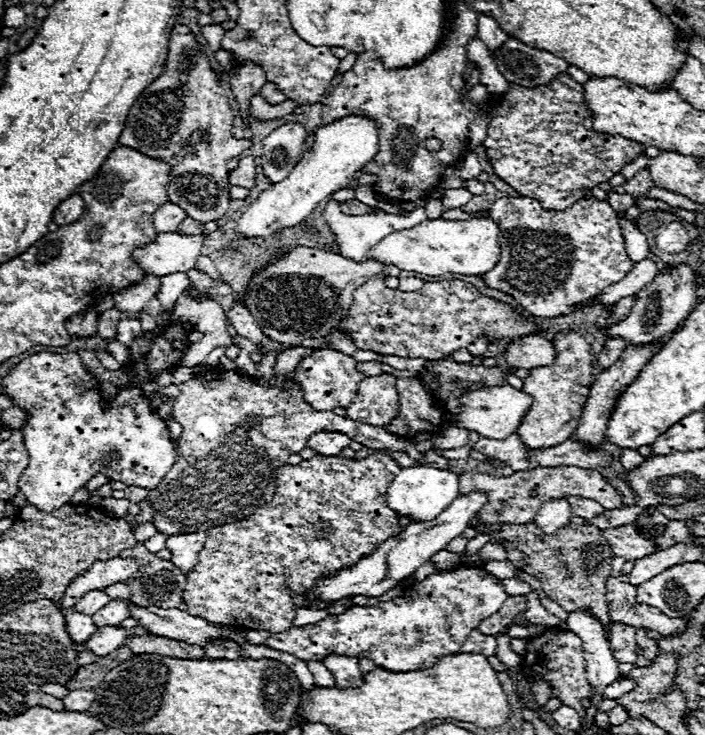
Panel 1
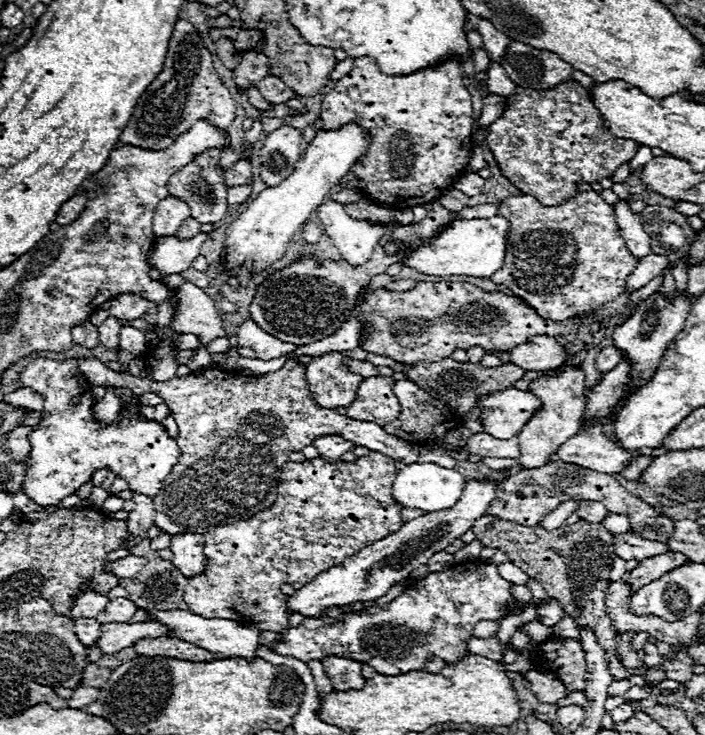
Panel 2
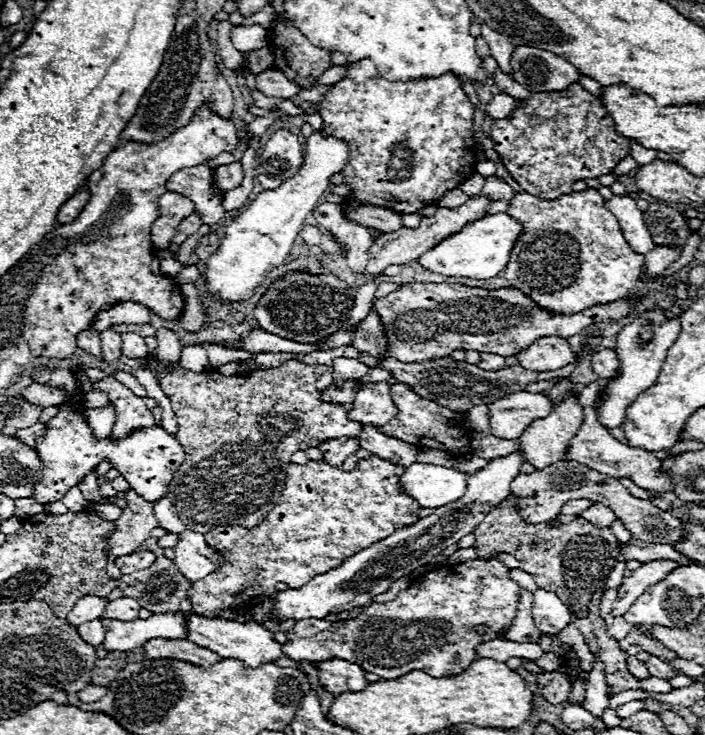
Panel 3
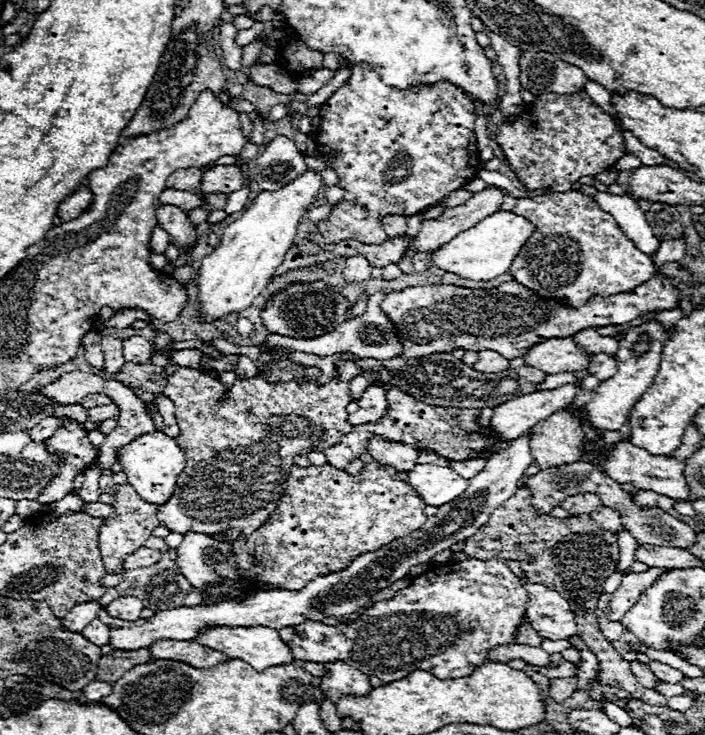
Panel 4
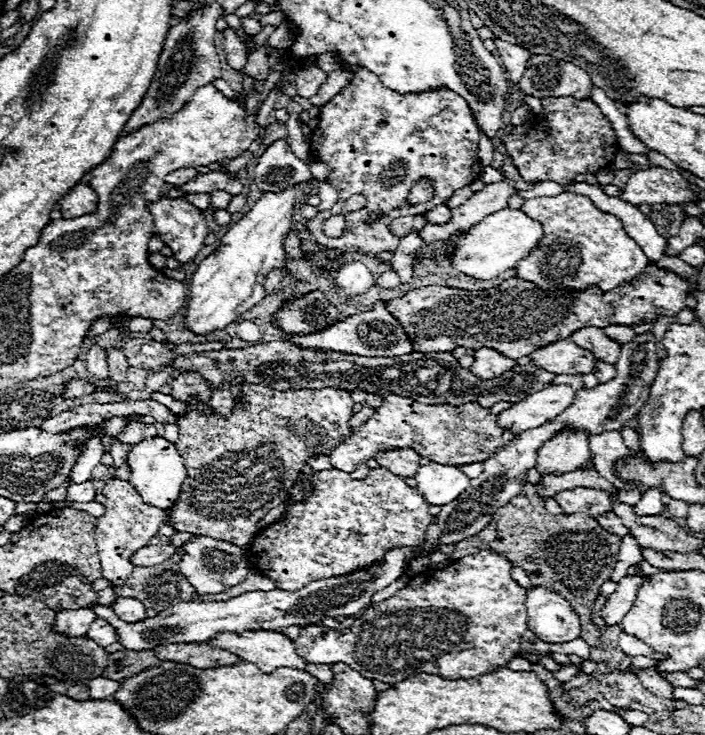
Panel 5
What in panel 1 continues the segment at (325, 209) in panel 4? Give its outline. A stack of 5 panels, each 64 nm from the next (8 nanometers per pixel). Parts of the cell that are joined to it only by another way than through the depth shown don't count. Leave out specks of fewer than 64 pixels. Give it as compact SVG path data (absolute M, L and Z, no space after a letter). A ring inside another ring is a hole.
M330 199L326 205L324 218L326 218L326 222L332 228L332 234L334 234L336 242L340 244L340 250L342 250L340 254L346 256L346 258L350 258L350 260L360 262L360 260L364 260L366 252L382 240L382 236L388 236L390 232L396 232L396 230L414 228L416 224L420 224L422 220L426 220L426 214L424 214L424 208L416 208L414 212L408 214L408 218L402 218L398 214L388 214L384 210L376 210L372 214L362 214L362 216L348 216L341 212L336 201Z

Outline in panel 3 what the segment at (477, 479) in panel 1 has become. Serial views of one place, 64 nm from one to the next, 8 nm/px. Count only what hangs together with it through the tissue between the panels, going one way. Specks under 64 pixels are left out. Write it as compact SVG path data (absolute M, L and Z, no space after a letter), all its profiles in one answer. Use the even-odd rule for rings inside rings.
M558 460L558 464L550 464L550 468L542 468L542 470L530 472L530 474L516 476L510 486L512 486L510 496L518 498L520 516L528 524L542 524L546 520L552 520L558 514L558 508L566 500L586 498L586 500L606 504L620 520L624 520L626 528L630 530L632 538L636 538L636 540L656 542L656 544L670 544L672 546L682 536L682 532L680 532L682 522L678 518L674 518L672 514L656 508L648 500L640 500L640 498L632 496L618 480L614 480L612 476L602 476L600 472L594 472L592 468L586 468L584 464Z

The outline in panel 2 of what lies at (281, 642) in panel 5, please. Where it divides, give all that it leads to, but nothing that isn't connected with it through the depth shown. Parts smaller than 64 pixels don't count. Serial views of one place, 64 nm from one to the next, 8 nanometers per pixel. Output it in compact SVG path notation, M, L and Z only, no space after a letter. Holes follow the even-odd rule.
M158 610L158 612L148 612L148 620L162 620L166 628L170 628L170 636L176 636L180 640L188 640L190 644L198 644L200 648L206 648L214 654L222 654L224 658L240 656L240 658L256 658L254 650L260 646L258 640L258 628L250 624L238 624L232 620L210 620L202 618L198 614L192 614L188 610Z

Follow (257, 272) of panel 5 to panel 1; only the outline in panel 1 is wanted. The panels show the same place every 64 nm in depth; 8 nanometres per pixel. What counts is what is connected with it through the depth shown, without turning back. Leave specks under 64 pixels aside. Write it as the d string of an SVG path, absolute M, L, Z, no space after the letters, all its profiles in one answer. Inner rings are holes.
M346 116L342 120L334 120L330 124L322 124L316 132L314 132L316 140L312 144L312 148L308 152L302 154L302 160L294 166L294 170L290 172L288 178L284 178L282 182L278 184L272 184L268 190L264 190L258 200L254 200L250 204L250 208L242 214L242 218L238 220L238 230L244 234L244 236L272 236L274 232L286 228L286 226L296 226L300 224L316 206L320 200L328 198L328 194L332 192L338 192L342 188L354 189L356 199L362 203L375 207L390 214L398 214L401 210L401 205L398 202L381 200L376 193L373 192L371 187L355 187L352 186L354 182L354 174L358 170L362 170L374 156L376 156L376 150L378 150L378 142L380 142L380 136L378 136L378 124L374 120L370 120L368 116Z

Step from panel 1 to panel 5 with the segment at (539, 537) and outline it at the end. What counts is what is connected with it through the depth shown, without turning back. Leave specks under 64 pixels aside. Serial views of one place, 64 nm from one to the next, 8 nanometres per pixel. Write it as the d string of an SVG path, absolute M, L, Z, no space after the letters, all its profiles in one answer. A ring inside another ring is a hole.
M526 482L520 496L510 500L510 504L498 508L498 512L494 512L490 524L482 532L458 542L456 550L450 556L456 560L468 554L476 554L486 544L496 552L502 552L502 556L506 556L512 564L526 570L532 586L550 588L552 592L558 592L560 596L570 600L574 612L578 612L578 618L582 620L580 638L592 648L600 646L600 632L598 626L592 622L590 610L594 598L598 598L600 594L600 586L610 578L614 570L620 548L618 536L606 532L590 516L554 516L546 512L534 484ZM630 670L606 672L604 680L600 680L600 694L612 706L618 706L618 708L628 706L630 702L640 702L640 704L650 706L654 710L674 712L674 706L670 700L662 700L660 696L650 694L646 688L642 688L640 680Z

